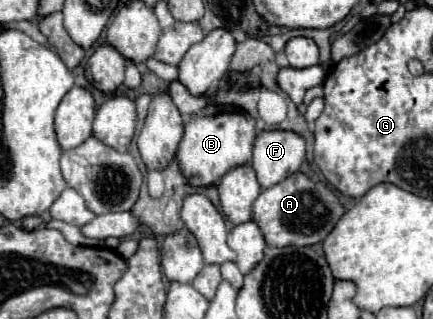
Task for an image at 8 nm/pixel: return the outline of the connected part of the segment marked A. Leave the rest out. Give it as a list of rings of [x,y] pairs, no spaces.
[[[293,173],[281,183],[263,189],[253,203],[253,221],[261,227],[269,247],[305,247],[321,243],[343,213],[345,207],[339,203],[333,189],[323,181],[311,181],[305,173]]]

